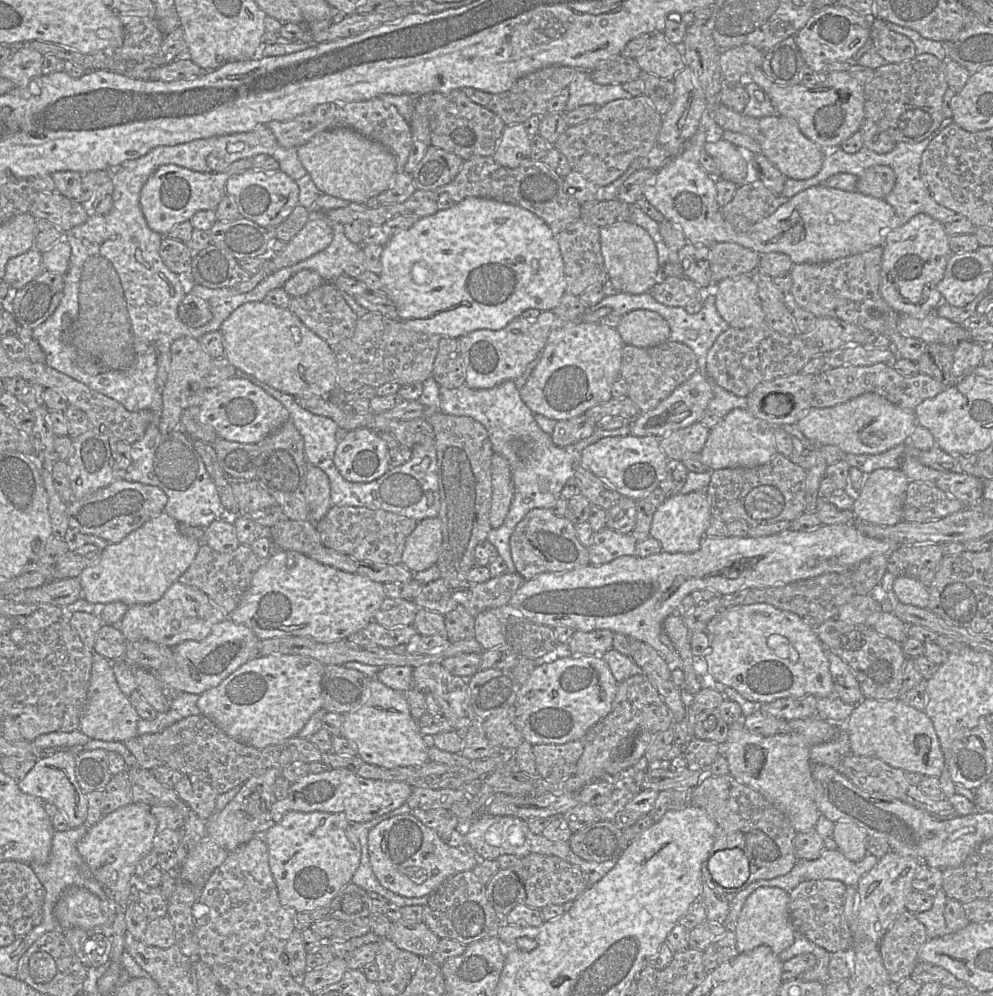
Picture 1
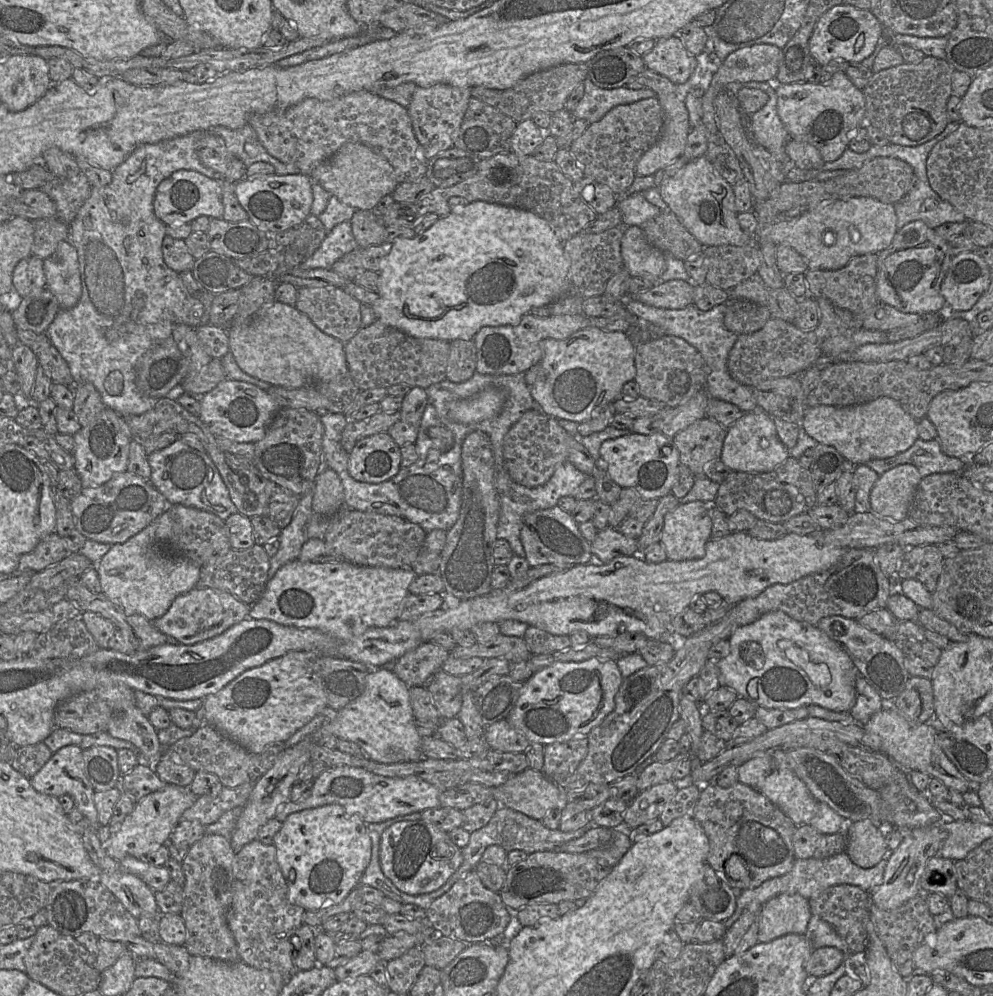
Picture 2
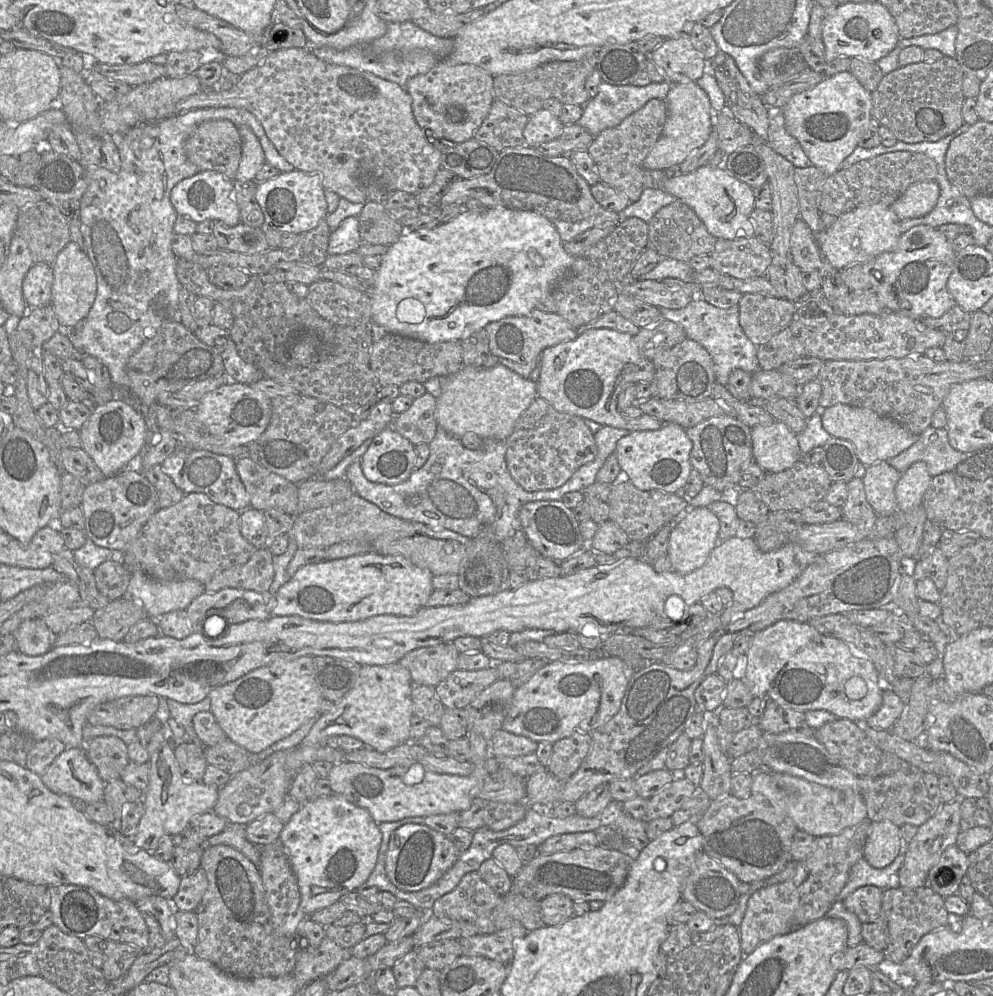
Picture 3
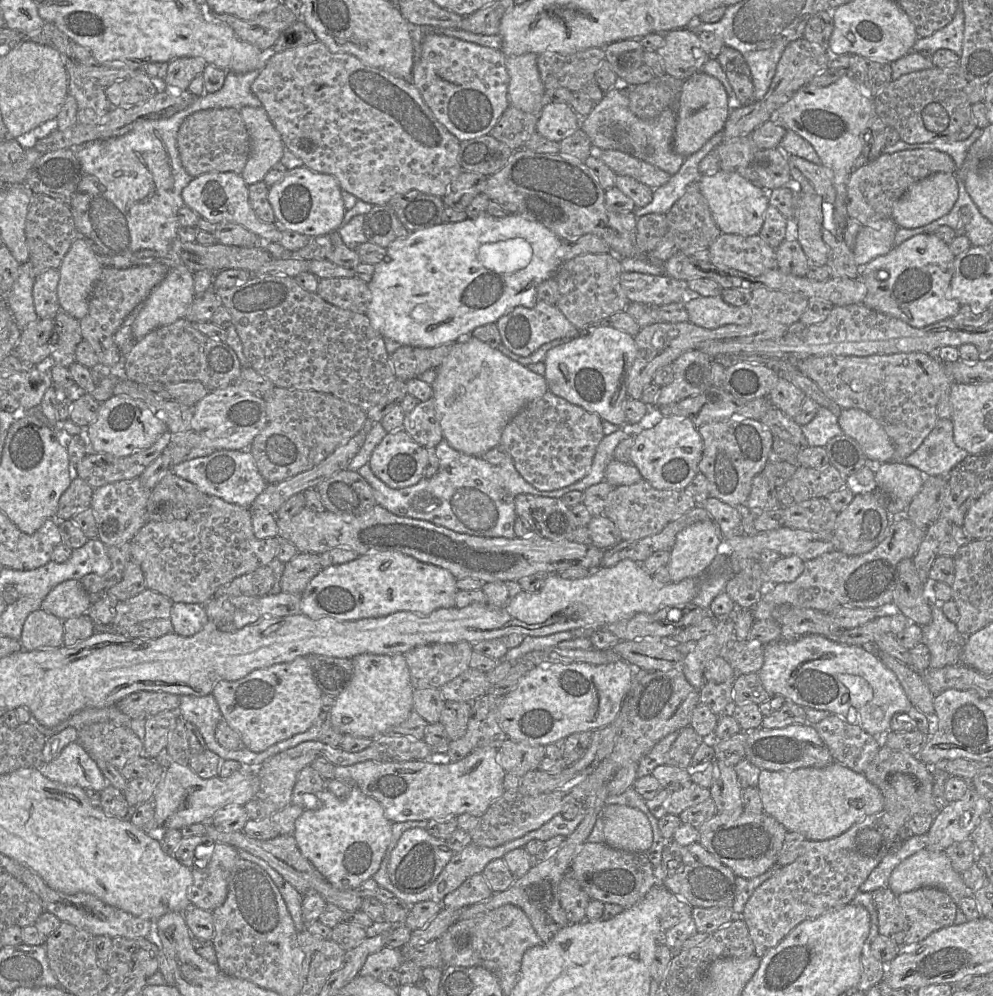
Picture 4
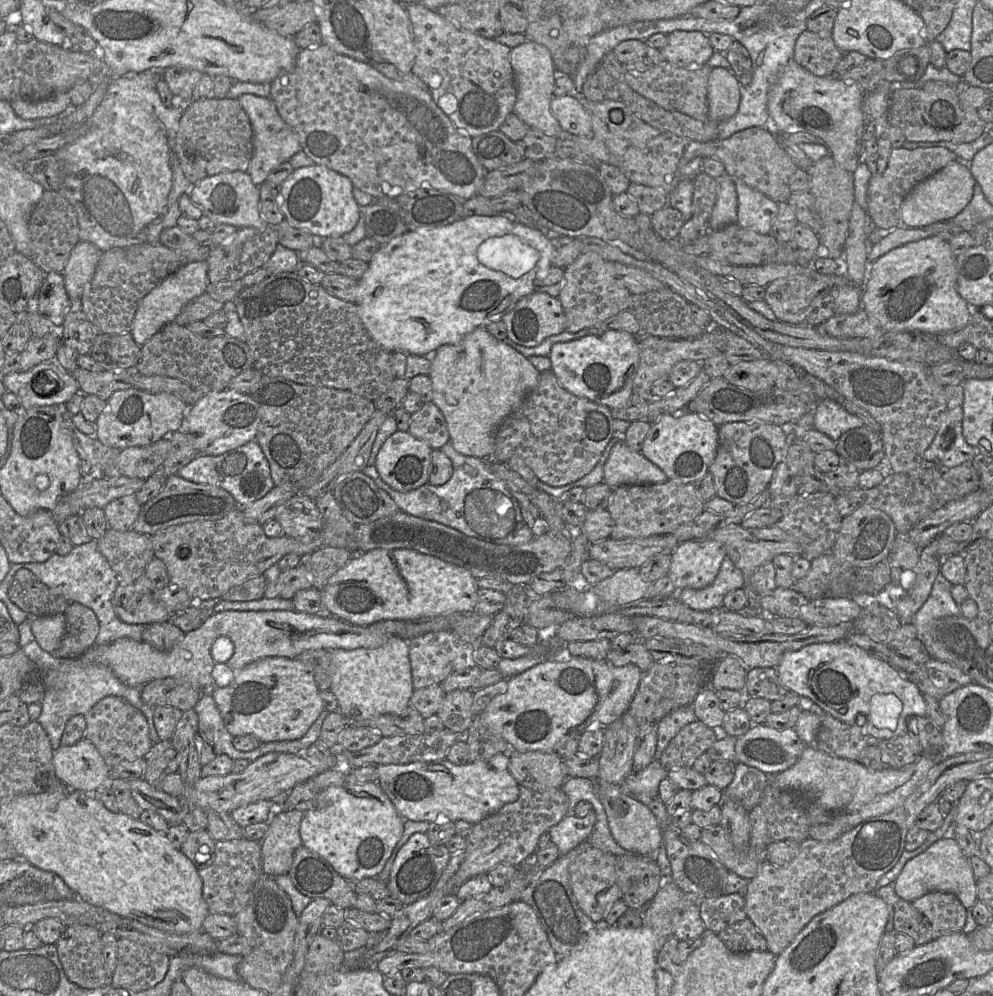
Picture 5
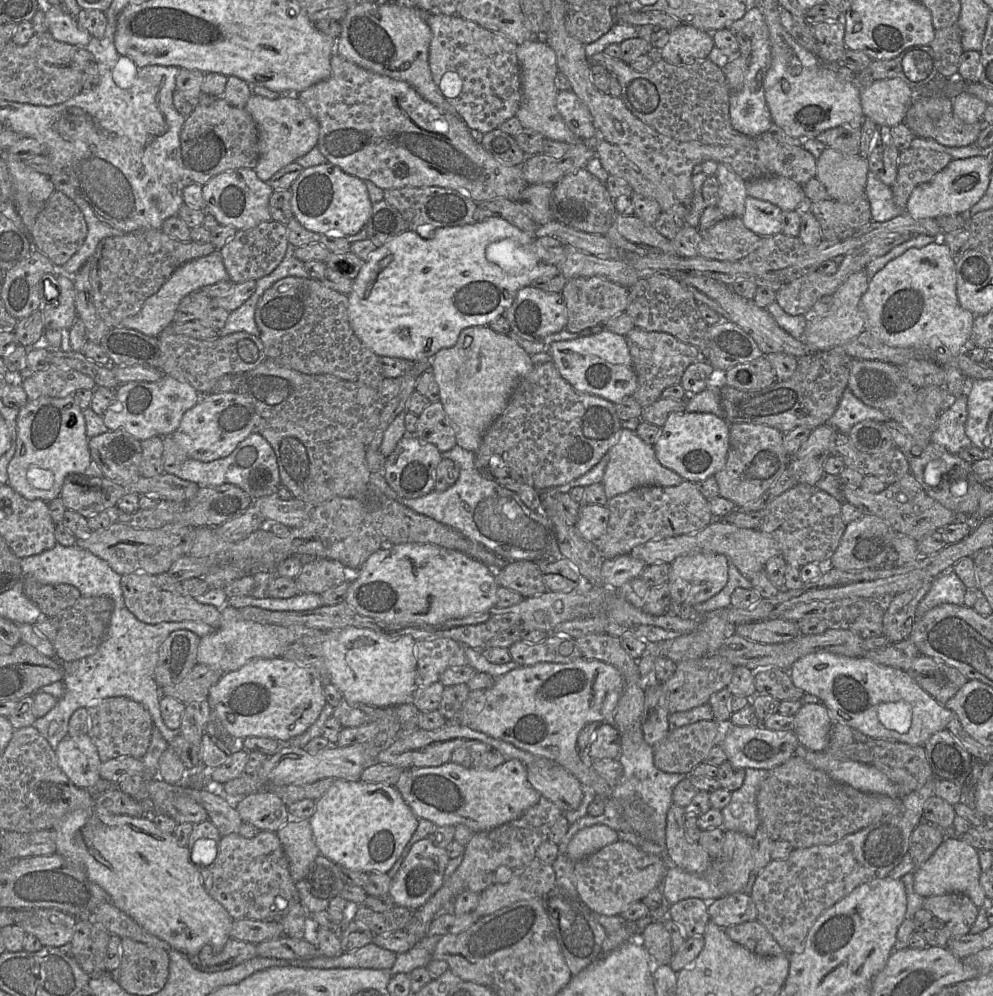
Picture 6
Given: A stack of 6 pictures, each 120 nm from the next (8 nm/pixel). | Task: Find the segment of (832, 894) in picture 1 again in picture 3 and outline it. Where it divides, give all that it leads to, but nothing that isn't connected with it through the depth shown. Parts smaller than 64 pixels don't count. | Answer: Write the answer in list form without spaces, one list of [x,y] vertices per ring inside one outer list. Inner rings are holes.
[[[867,885],[850,893],[842,902],[861,923],[862,942],[877,951],[885,951],[889,942],[888,924],[882,910],[883,890]]]

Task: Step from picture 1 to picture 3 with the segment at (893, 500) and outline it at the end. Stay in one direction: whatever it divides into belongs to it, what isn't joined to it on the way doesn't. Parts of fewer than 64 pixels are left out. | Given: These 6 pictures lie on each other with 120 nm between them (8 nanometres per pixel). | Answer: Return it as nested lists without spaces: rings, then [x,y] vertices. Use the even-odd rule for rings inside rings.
[[[923,461],[913,463],[902,473],[895,487],[898,511],[908,512],[921,505],[931,479],[932,476]]]

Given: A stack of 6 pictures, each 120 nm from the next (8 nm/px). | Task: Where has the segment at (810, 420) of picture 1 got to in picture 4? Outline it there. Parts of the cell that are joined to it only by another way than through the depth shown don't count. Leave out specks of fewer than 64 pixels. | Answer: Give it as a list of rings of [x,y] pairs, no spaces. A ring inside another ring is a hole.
[[[842,409],[838,423],[843,434],[855,439],[867,459],[881,463],[890,461],[894,445],[881,424],[863,410]]]

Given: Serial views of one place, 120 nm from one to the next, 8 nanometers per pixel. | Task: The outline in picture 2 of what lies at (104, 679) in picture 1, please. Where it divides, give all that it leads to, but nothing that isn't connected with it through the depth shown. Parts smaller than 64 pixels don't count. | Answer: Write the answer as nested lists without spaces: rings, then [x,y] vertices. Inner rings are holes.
[[[132,705],[116,713],[106,732],[114,738],[132,743],[140,752],[142,760],[155,771],[166,747],[161,745],[155,727],[139,708]]]

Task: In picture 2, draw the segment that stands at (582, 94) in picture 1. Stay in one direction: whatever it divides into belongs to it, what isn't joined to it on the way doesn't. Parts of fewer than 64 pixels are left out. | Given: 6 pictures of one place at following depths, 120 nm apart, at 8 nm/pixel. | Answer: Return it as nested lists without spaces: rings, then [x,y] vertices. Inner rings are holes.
[[[588,77],[583,81],[583,85],[584,95],[572,110],[572,114],[575,119],[584,119],[589,124],[599,121],[615,106],[656,96],[653,90],[645,87],[639,90],[625,86],[611,89],[600,88]]]

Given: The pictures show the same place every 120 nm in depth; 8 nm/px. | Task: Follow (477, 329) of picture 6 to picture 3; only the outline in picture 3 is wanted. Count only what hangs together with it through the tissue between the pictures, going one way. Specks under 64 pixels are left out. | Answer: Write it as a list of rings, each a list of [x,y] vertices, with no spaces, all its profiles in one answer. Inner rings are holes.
[[[503,365],[490,368],[463,366],[457,373],[445,377],[448,378],[437,398],[435,417],[438,425],[457,439],[467,432],[473,432],[484,440],[505,441],[512,434],[521,414],[538,397],[536,382],[523,378]]]

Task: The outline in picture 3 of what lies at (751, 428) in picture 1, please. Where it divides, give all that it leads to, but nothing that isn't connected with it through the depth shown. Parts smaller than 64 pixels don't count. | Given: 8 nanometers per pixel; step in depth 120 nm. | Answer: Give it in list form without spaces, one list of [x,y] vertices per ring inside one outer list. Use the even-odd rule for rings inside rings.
[[[784,423],[752,427],[753,461],[766,473],[778,473],[792,467],[801,458],[798,435]]]

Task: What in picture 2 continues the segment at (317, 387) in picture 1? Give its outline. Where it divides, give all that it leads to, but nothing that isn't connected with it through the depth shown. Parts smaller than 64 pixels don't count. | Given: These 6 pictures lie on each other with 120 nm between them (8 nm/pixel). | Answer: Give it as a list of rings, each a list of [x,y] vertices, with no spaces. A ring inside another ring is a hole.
[[[280,302],[263,306],[248,322],[231,325],[228,330],[229,350],[238,366],[248,375],[268,382],[271,385],[289,389],[314,387],[317,383],[326,383],[348,372],[344,343],[327,335],[317,328],[303,313]]]

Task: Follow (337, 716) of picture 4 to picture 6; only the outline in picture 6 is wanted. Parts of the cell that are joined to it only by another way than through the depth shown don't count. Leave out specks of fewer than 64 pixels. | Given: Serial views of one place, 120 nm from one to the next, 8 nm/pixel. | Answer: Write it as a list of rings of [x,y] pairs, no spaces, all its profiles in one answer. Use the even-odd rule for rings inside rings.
[[[348,626],[340,629],[332,629],[330,631],[323,632],[321,635],[305,636],[297,641],[303,644],[311,650],[317,650],[319,654],[324,658],[326,666],[329,670],[330,680],[342,694],[342,698],[349,703],[361,703],[378,708],[398,706],[411,701],[414,691],[416,690],[416,675],[417,675],[417,659],[416,659],[416,640],[410,635],[391,636],[383,633],[378,633],[368,628],[358,628]]]

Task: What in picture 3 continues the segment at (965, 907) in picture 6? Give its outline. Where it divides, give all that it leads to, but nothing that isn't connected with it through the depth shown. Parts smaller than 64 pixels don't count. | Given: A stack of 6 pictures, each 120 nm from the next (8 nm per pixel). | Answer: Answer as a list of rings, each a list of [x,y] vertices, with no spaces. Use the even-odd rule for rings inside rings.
[[[896,886],[883,889],[882,910],[887,919],[889,933],[885,956],[895,964],[902,964],[924,935],[948,924],[949,913],[944,906],[944,897],[926,886],[919,888]]]

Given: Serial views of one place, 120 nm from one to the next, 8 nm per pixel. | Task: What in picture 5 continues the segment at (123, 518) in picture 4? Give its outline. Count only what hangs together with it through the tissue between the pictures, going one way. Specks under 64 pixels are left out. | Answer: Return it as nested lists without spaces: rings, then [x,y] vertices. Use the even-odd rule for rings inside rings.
[[[135,494],[123,496],[107,504],[103,510],[107,519],[108,529],[116,531],[133,530],[142,505]]]

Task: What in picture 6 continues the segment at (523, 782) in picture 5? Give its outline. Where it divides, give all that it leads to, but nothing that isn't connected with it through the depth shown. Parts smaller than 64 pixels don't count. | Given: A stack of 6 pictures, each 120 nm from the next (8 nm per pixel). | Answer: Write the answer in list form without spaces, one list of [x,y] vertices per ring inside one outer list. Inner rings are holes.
[[[543,757],[526,765],[526,769],[528,782],[542,797],[552,801],[563,812],[576,810],[579,807],[583,797],[582,784],[570,771]]]

